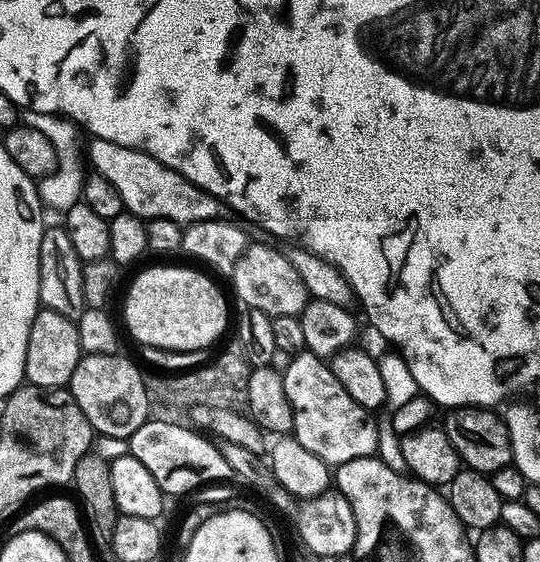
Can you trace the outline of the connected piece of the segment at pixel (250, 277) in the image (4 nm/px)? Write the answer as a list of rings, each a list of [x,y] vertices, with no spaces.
[[[249,242],[242,257],[238,257],[232,267],[230,278],[232,287],[236,290],[237,297],[244,302],[245,308],[262,309],[262,313],[272,317],[298,317],[310,298],[302,277],[298,277],[298,269],[294,269],[287,254],[283,250],[275,251],[264,243]]]

